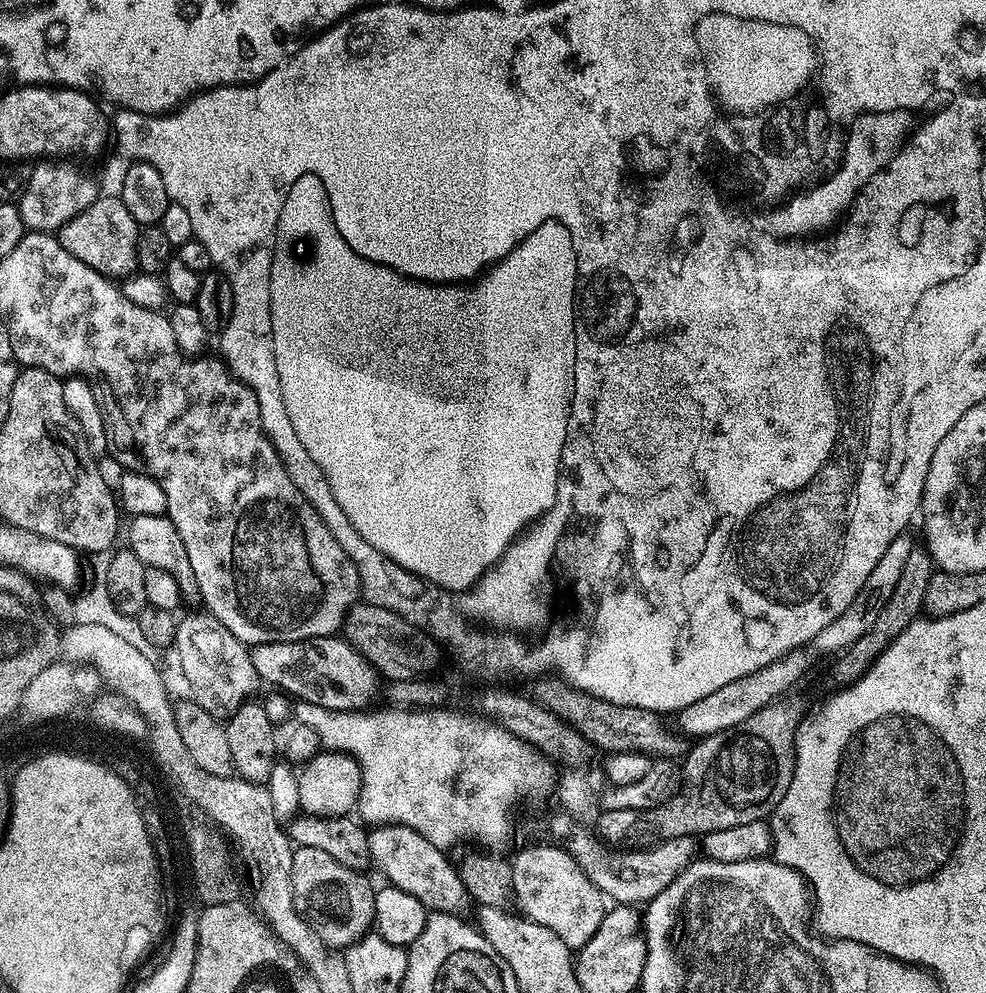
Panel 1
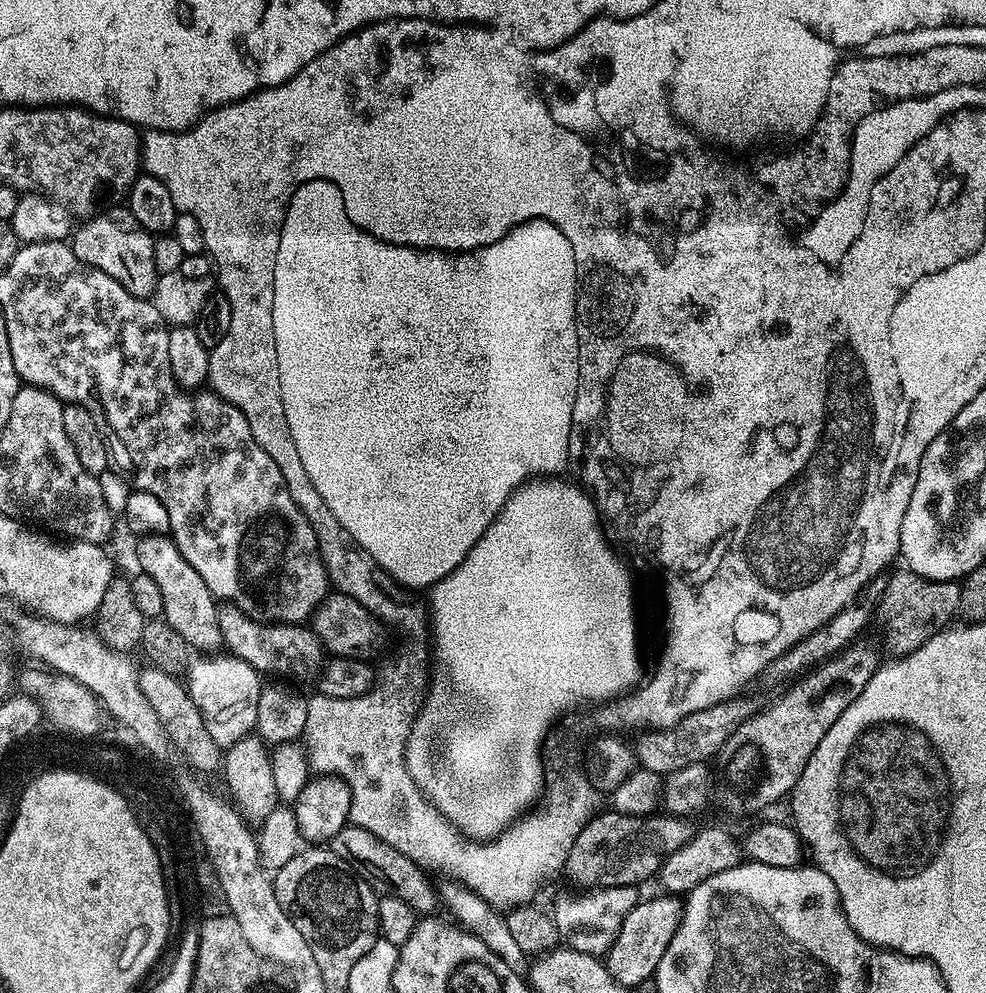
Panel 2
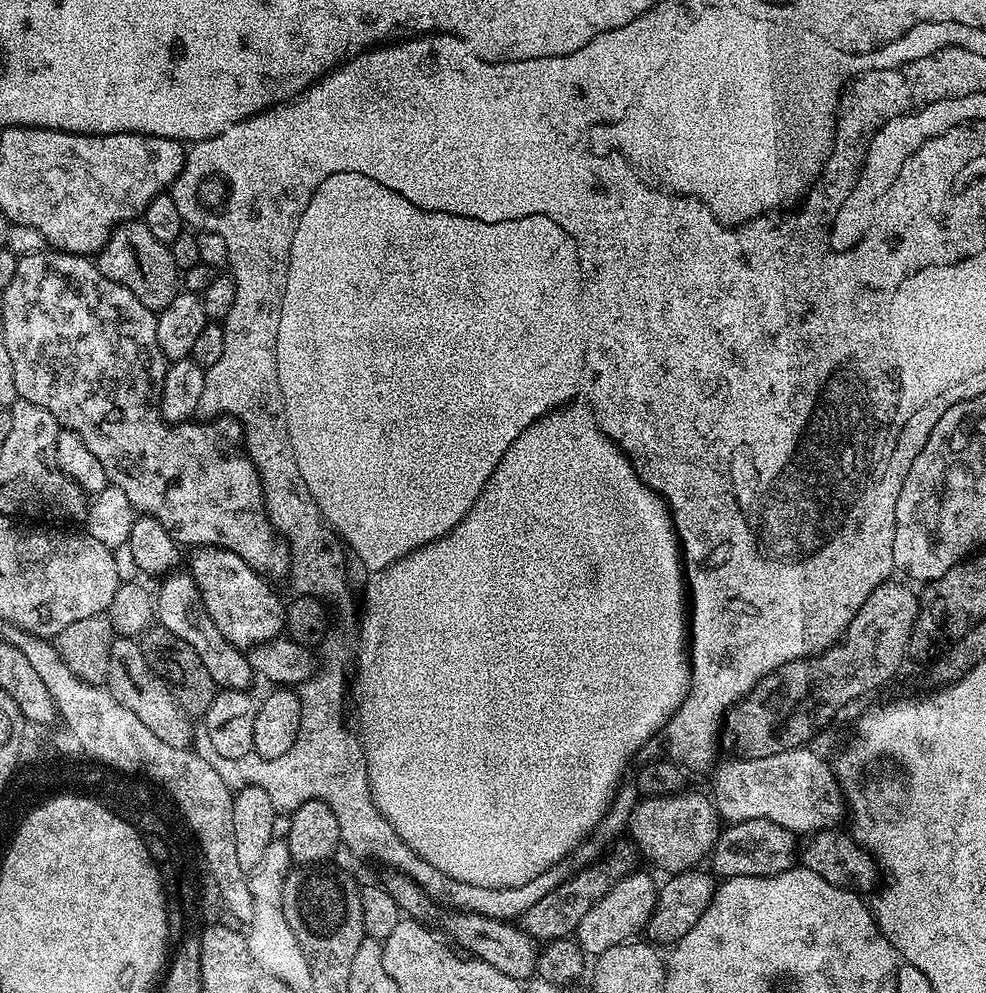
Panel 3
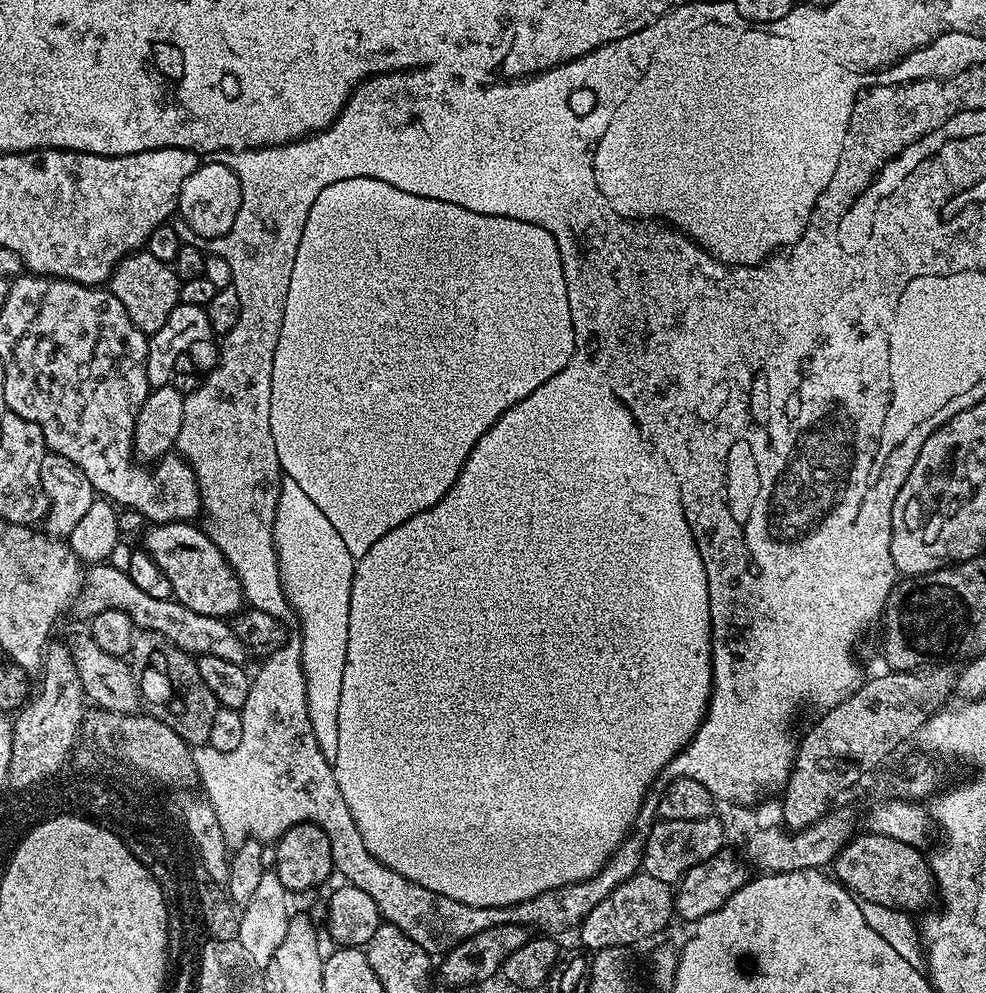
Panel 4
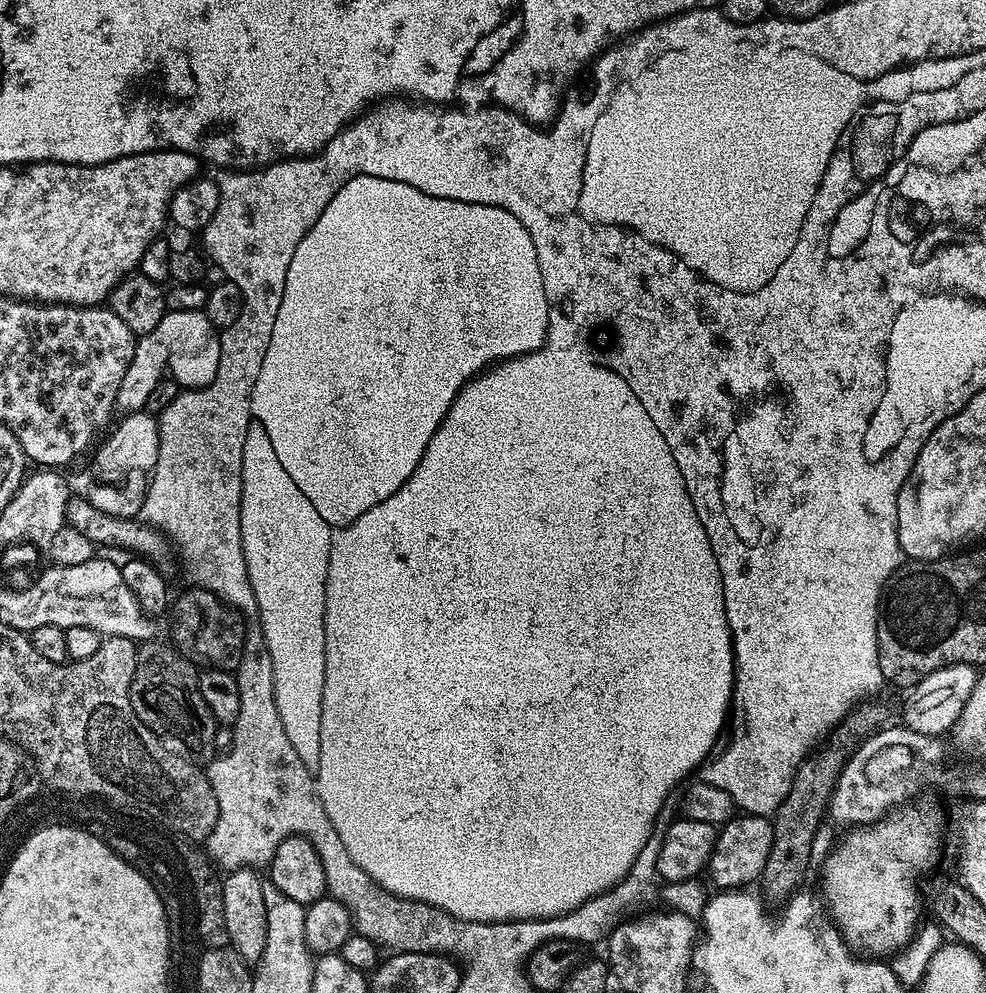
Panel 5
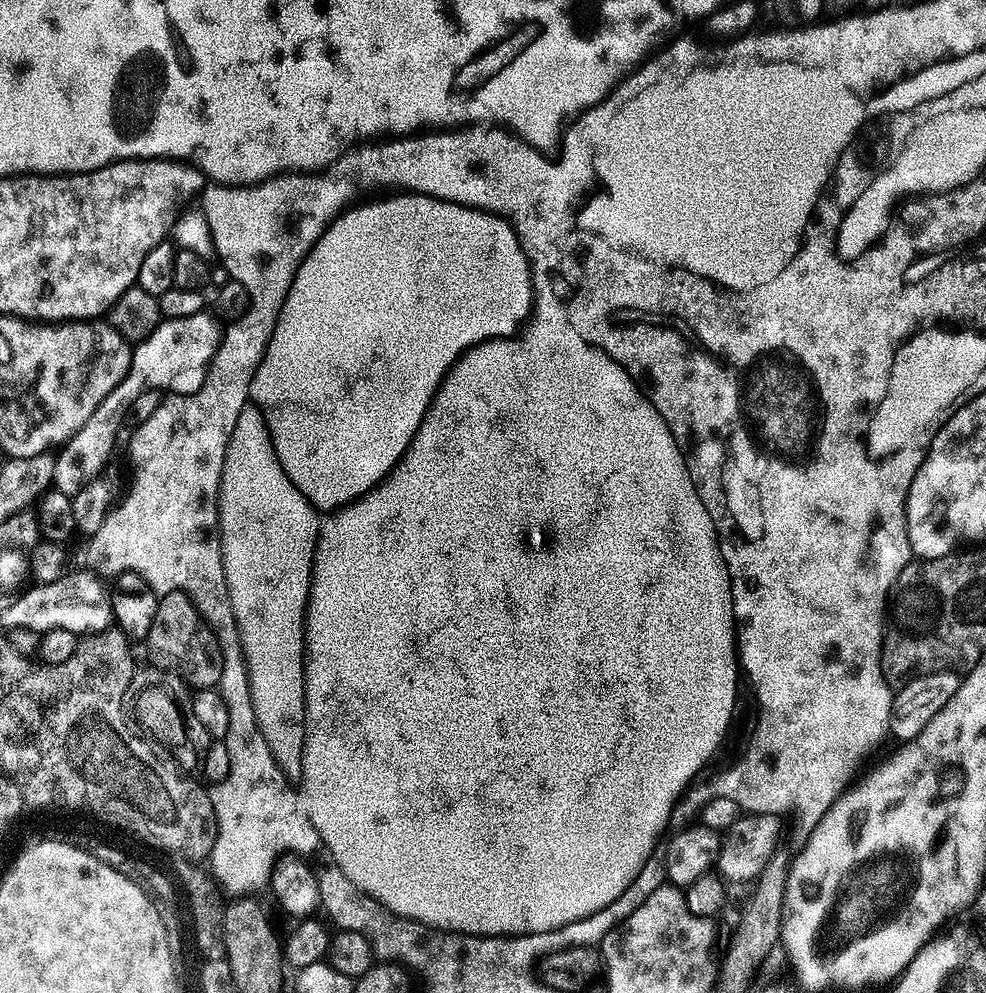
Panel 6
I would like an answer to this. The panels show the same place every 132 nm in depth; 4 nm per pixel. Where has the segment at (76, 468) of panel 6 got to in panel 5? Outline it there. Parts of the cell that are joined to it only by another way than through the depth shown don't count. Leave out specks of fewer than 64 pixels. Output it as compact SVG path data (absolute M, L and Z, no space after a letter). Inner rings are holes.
M202 310L165 311L162 322L154 326L144 336L139 337L130 366L126 366L126 378L116 391L116 408L121 413L141 411L152 396L152 391L164 376L164 367L172 356L180 356L180 380L185 389L204 388L218 374L220 365L220 332L212 325L210 318Z

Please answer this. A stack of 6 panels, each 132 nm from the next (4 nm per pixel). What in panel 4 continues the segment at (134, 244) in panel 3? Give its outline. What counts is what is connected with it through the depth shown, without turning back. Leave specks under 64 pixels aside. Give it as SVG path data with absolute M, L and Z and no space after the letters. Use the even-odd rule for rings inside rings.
M146 250L131 253L124 257L111 274L110 291L122 306L126 306L126 314L130 314L130 322L138 326L146 334L162 330L166 318L180 303L180 282L176 269L172 264L154 258Z

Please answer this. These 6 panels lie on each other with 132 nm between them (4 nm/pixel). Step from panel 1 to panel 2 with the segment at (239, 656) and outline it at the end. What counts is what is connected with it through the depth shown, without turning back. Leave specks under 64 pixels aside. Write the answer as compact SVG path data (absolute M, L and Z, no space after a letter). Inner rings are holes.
M216 654L198 659L200 660L195 659L189 665L186 687L209 735L220 749L227 750L242 737L251 735L256 727L262 678L248 663L231 654Z

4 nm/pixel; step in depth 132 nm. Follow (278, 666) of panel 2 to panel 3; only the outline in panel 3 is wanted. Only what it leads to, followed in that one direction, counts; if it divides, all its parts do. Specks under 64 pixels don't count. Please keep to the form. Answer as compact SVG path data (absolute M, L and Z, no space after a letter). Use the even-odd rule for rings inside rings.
M197 548L191 553L191 576L198 586L202 602L214 618L214 626L241 650L273 641L285 631L286 604L271 588L269 581L255 572L238 554L228 548Z

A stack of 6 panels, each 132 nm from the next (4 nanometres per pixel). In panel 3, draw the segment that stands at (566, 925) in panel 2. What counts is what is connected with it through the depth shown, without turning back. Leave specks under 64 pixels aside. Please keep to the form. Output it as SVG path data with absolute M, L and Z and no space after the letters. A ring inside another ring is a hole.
M643 870L631 872L620 879L582 918L576 928L574 939L580 949L589 957L597 958L612 946L631 941L637 934L643 933L648 925L650 914L656 905L657 881L652 881Z

